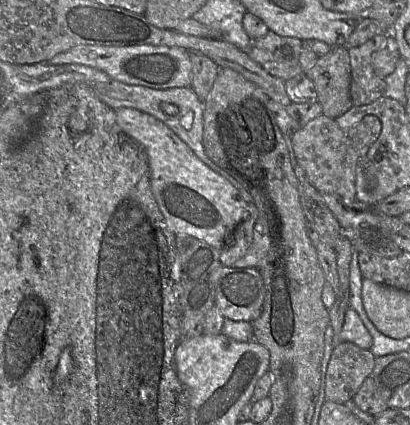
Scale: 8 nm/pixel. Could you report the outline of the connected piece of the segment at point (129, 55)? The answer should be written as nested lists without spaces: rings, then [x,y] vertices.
[[[79,45],[53,56],[52,65],[81,64],[106,73],[111,78],[130,85],[153,89],[188,87],[192,82],[191,53],[176,46],[102,46]]]

